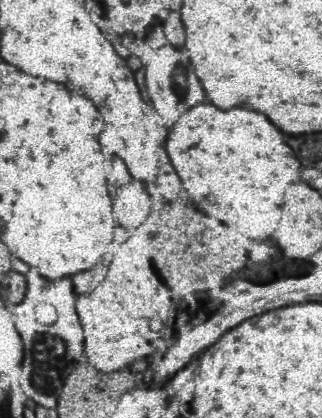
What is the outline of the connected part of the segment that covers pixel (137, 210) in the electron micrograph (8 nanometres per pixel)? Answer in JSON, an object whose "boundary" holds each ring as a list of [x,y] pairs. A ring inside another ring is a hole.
{"boundary":[[[114,158],[112,176],[116,178],[116,196],[114,196],[114,218],[116,224],[134,230],[142,226],[152,208],[152,198],[146,192],[146,184],[134,180],[126,166]]]}

